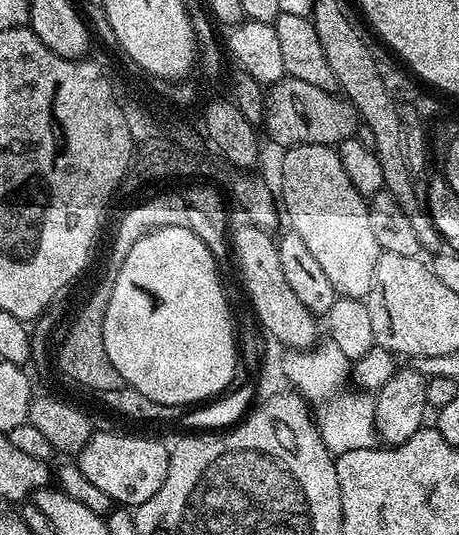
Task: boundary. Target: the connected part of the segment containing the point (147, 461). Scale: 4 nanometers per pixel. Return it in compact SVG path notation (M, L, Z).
M104 430L93 433L91 440L82 448L74 465L95 484L100 491L106 492L113 503L124 508L135 508L146 504L150 496L162 488L162 480L166 480L168 456L170 450L156 438L139 438L136 434L111 434Z

